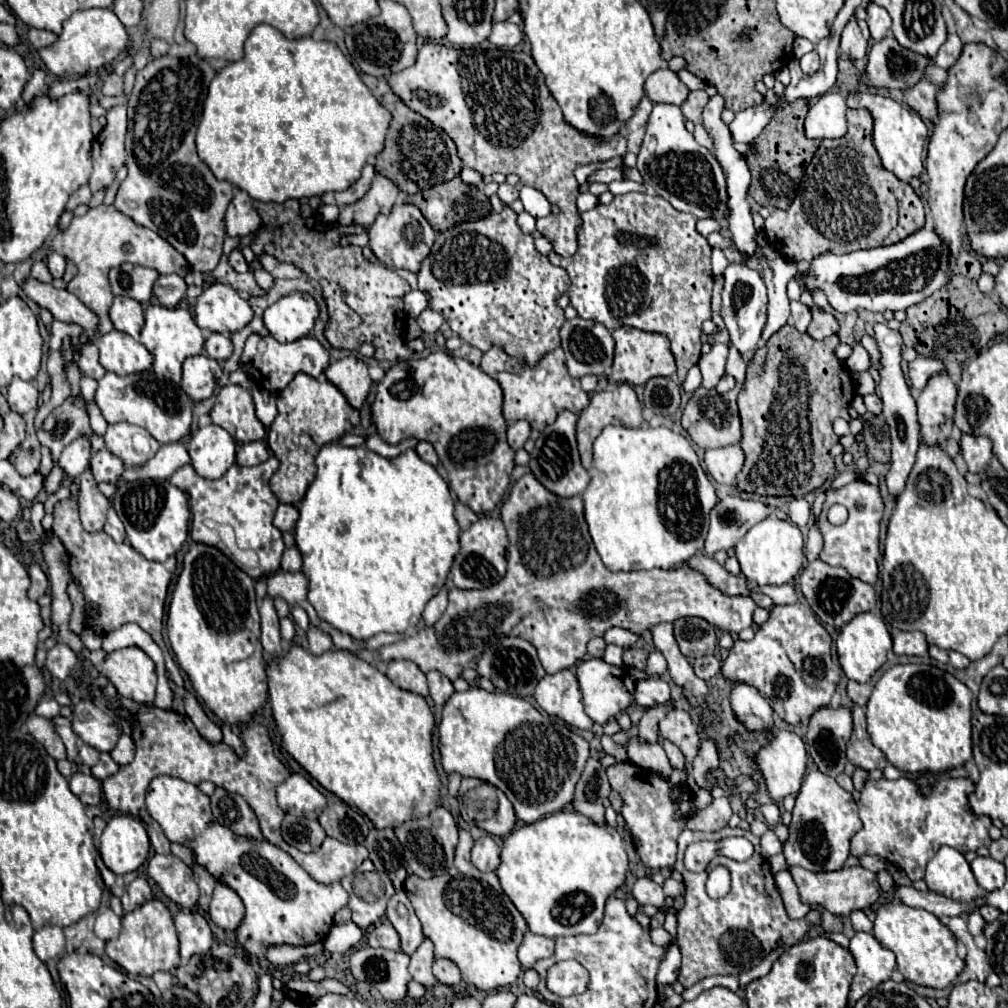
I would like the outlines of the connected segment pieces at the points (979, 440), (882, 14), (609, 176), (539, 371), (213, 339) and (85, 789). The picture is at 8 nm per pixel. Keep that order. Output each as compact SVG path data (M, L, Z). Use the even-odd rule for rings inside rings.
M962 434L960 440L960 448L962 448L962 458L968 464L970 472L986 472L994 452L992 452L992 442L984 436L972 436L972 434Z
M868 4L866 8L866 24L870 28L870 34L876 42L880 42L888 30L890 30L890 14L886 12L886 8L878 6L878 4Z
M618 166L618 168L600 168L590 176L590 180L592 182L606 182L606 184L610 184L612 180L624 180L624 168L622 166Z
M492 346L482 356L480 368L488 376L492 376L504 390L504 418L508 422L526 420L534 430L540 430L540 432L546 426L550 426L562 410L580 414L590 402L588 394L580 388L580 380L572 378L568 374L562 348L556 348L548 354L544 354L538 364L528 366L522 358L508 356L500 346ZM502 370L524 370L524 372L502 372Z
M212 334L206 340L204 348L206 348L206 356L210 356L210 358L214 358L218 362L228 360L230 354L232 354L232 342L230 342L228 336L222 336L222 334Z
M76 772L70 776L70 790L80 798L82 804L100 804L100 782L88 774Z

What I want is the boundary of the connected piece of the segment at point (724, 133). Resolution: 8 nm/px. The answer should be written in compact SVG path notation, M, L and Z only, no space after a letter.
M712 96L710 102L706 104L704 108L704 114L702 114L702 124L706 128L706 132L710 134L710 138L714 140L714 156L718 160L718 164L722 166L724 170L724 176L726 176L726 192L728 192L728 200L726 200L726 206L728 206L728 214L724 218L726 226L728 226L728 234L732 238L732 244L738 252L746 254L746 256L752 256L760 250L758 242L756 242L756 228L754 228L754 222L752 222L752 206L748 202L748 188L750 188L750 170L746 166L746 160L742 154L736 152L734 148L734 140L732 140L732 134L730 134L730 128L728 124L724 124L720 120L720 112L724 110L724 100L722 96Z

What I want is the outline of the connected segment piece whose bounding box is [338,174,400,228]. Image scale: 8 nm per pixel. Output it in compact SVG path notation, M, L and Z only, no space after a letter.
M376 174L366 196L360 202L354 202L340 210L338 222L342 226L358 224L358 226L368 228L376 220L378 214L388 214L392 210L396 198L398 198L398 192L400 192L398 186L390 178Z

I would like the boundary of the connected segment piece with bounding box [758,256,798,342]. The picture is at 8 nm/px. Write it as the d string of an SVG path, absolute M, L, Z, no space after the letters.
M758 256L760 274L767 287L768 304L767 320L762 330L762 340L766 342L776 330L780 330L790 318L790 300L788 300L787 284L796 274L796 262L790 258L768 260L766 256Z

